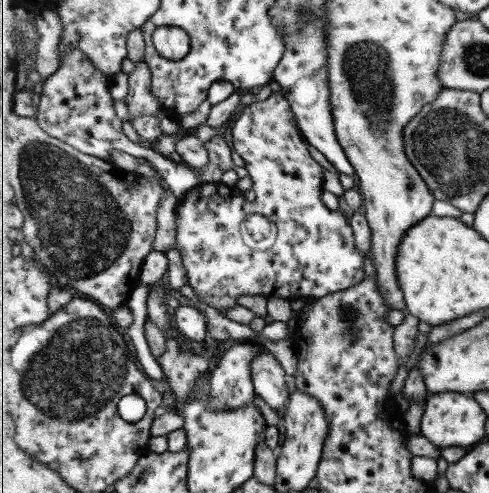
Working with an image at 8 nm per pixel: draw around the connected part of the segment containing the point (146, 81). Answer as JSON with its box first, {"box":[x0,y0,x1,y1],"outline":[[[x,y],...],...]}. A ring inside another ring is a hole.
{"box":[126,60,164,121],"outline":[[[145,60],[136,62],[134,71],[130,73],[129,95],[126,105],[129,113],[129,121],[141,115],[154,115],[158,111],[164,111],[158,97],[154,97],[153,73]]]}

